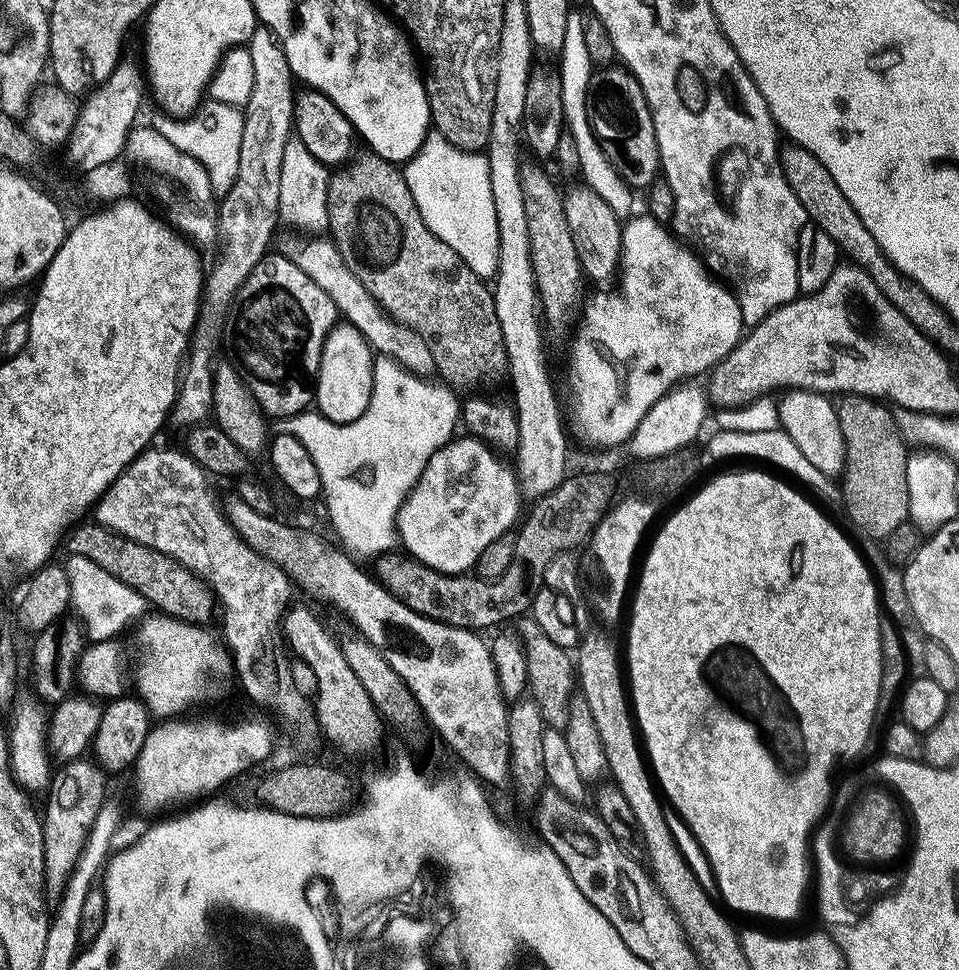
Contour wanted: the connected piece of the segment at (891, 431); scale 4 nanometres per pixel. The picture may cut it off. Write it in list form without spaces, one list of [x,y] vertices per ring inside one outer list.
[[[865,396],[845,397],[837,409],[847,444],[842,477],[846,508],[855,526],[880,542],[886,542],[910,518],[906,475],[910,448],[901,434],[899,419],[889,410],[885,403]]]

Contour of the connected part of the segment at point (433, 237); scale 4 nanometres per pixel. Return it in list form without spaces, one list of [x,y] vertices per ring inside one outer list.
[[[371,150],[362,152],[347,166],[341,167],[329,182],[331,239],[345,258],[350,257],[352,271],[385,312],[415,330],[428,343],[436,359],[436,372],[444,375],[441,376],[443,383],[461,390],[504,380],[509,375],[508,358],[493,289],[474,274],[474,270],[470,270],[470,266],[466,266],[466,262],[462,262],[430,226],[426,226],[426,218],[422,218],[418,202],[414,202],[414,194],[403,171]]]

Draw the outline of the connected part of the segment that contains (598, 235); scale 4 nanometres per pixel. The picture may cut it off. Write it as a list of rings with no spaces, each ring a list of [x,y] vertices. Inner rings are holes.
[[[590,187],[572,188],[563,195],[567,221],[580,252],[583,275],[596,284],[608,284],[615,276],[617,279],[624,259],[624,224],[621,217],[616,216],[614,210],[610,210],[610,206],[606,206],[606,202],[602,202],[602,198],[598,198],[596,191]]]

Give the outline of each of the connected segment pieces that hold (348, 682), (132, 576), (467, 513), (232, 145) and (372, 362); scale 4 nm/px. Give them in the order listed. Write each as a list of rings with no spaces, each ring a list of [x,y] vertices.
[[[308,608],[287,609],[282,625],[283,639],[288,639],[293,657],[314,670],[317,678],[317,692],[314,699],[316,718],[323,739],[337,744],[350,756],[368,755],[380,748],[384,740],[386,723],[380,716],[370,695],[350,668],[346,657],[340,649],[337,637]]]
[[[84,522],[73,527],[66,540],[66,548],[67,544],[69,548],[67,551],[71,555],[90,558],[90,562],[98,562],[102,570],[114,574],[116,578],[138,590],[157,613],[197,626],[211,625],[210,622],[215,616],[217,619],[216,595],[201,576],[191,572],[186,565],[174,558],[128,540],[125,536],[119,536],[95,522]]]
[[[475,438],[460,439],[453,439],[430,458],[416,489],[408,495],[396,519],[403,551],[419,564],[447,576],[471,573],[490,544],[513,531],[521,519],[517,469],[499,460],[490,444]]]
[[[215,102],[201,103],[200,107],[187,118],[173,118],[168,114],[160,114],[154,120],[155,127],[160,129],[182,154],[190,154],[210,174],[214,190],[218,194],[232,191],[238,178],[238,158],[242,150],[242,134],[244,133],[244,112],[234,106],[226,106]]]
[[[341,322],[328,335],[322,350],[320,376],[316,380],[315,407],[335,424],[349,424],[366,414],[374,394],[374,374],[378,356],[368,339],[354,325]]]

